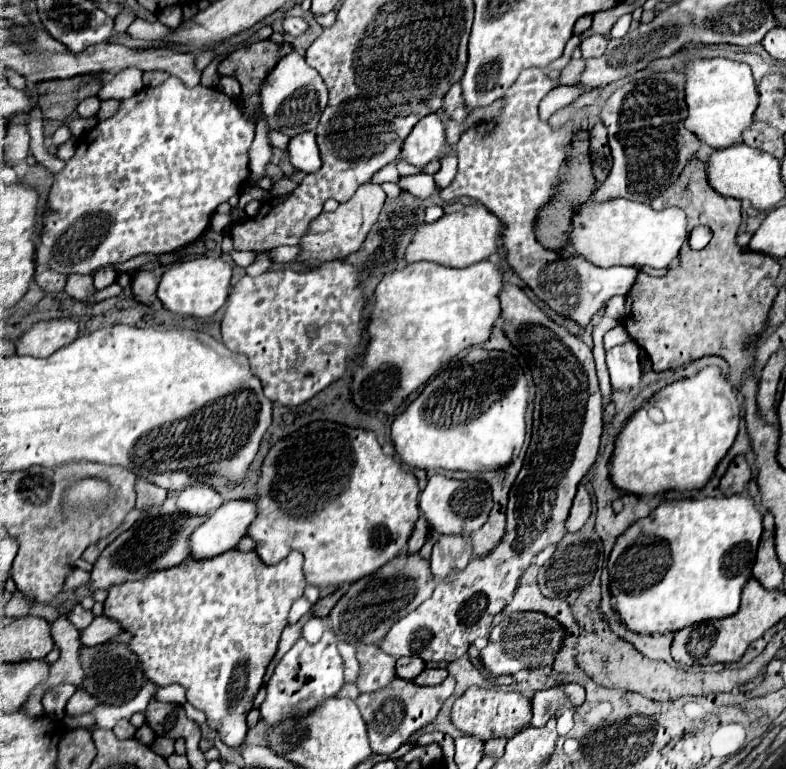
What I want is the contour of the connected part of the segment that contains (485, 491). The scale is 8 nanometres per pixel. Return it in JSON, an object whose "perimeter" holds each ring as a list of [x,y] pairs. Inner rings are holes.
{"perimeter":[[[431,476],[419,498],[419,508],[427,518],[429,528],[437,534],[471,534],[481,528],[491,510],[491,490],[483,480],[451,480],[445,476]]]}

